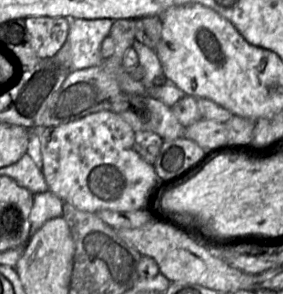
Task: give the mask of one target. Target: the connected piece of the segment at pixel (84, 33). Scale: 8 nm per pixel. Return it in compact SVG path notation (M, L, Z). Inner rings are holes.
M70 19L70 28L65 43L69 44L71 71L100 66L104 62L101 44L109 36L113 20Z

